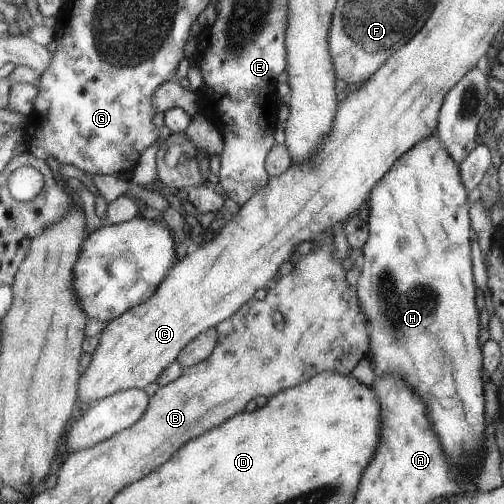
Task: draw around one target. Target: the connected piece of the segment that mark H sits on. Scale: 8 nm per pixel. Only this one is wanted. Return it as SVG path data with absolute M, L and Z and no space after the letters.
M436 134L429 138L423 138L412 149L399 157L391 166L390 171L378 182L378 185L370 191L367 204L369 215L366 221L368 236L362 247L362 264L359 278L356 282L358 302L362 313L365 315L367 330L369 331L369 344L371 352L371 365L375 378L381 378L385 374L399 374L403 382L421 396L427 402L427 414L431 414L431 430L438 436L438 442L442 446L442 452L449 463L452 476L463 476L471 479L475 477L483 466L485 454L483 454L483 430L485 430L485 418L483 418L483 382L481 382L481 350L477 344L477 310L475 310L475 288L473 288L473 276L471 276L471 258L469 258L469 218L467 218L467 194L459 175L458 164L447 154L446 148Z

